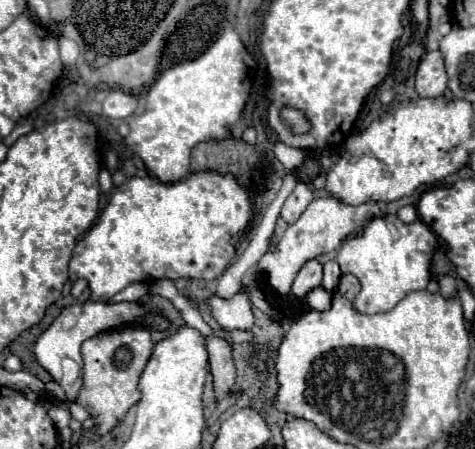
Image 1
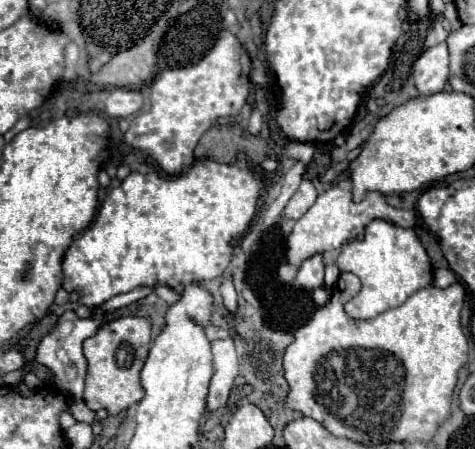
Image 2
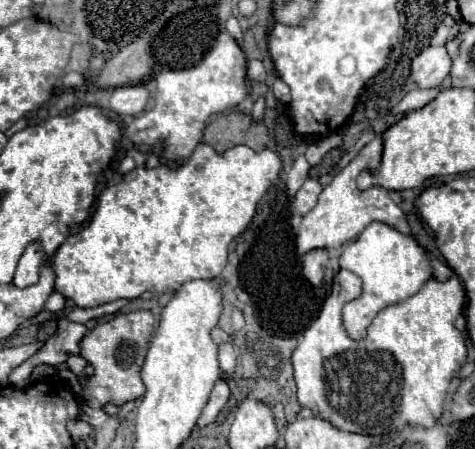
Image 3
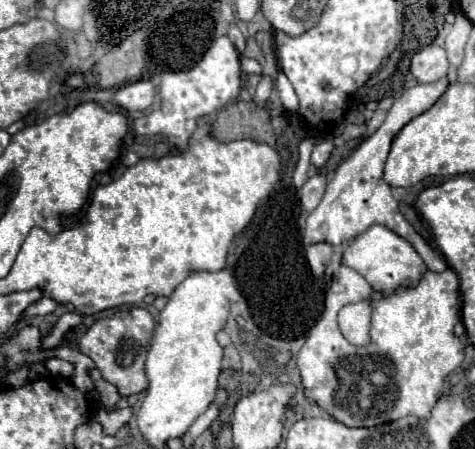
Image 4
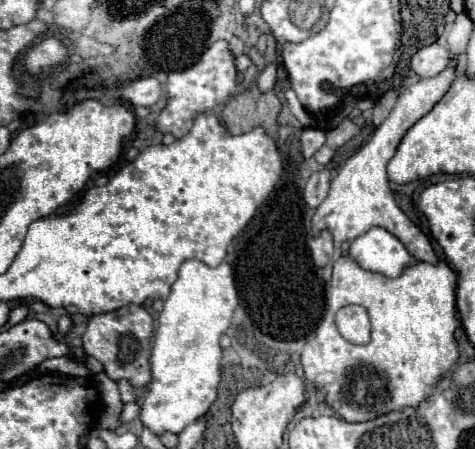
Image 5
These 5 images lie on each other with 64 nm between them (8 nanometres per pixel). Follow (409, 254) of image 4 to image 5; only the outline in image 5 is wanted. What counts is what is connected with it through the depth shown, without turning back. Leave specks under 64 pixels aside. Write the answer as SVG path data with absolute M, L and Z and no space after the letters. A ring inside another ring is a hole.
M372 228L358 236L350 244L348 256L360 268L382 274L386 278L398 278L408 266L416 262L406 246L386 228Z

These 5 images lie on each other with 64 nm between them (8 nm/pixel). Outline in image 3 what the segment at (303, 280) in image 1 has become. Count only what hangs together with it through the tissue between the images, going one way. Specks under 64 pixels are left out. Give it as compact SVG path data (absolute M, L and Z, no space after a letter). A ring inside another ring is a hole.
M312 250L302 258L302 278L308 280L312 286L320 286L324 278L324 270L328 264L328 252L326 250Z

